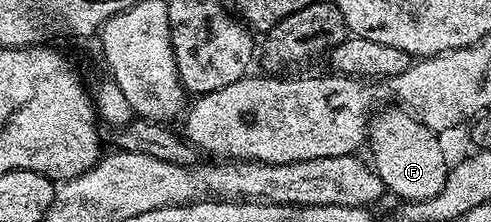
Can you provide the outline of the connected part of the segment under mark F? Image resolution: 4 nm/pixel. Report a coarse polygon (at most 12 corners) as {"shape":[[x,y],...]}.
{"shape":[[404,107],[368,121],[372,167],[398,201],[435,198],[438,133]]}

